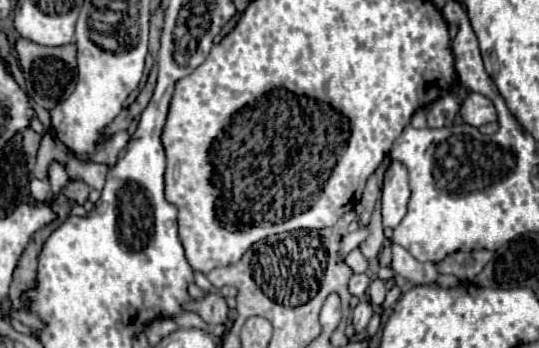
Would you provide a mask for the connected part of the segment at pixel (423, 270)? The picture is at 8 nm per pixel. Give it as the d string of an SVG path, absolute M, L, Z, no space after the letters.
M393 243L391 249L393 249L393 261L391 261L393 271L397 275L401 275L403 279L411 281L413 285L431 285L437 279L439 273L437 273L435 263L431 263L431 261L421 263L417 259L413 259L413 255L397 243Z

